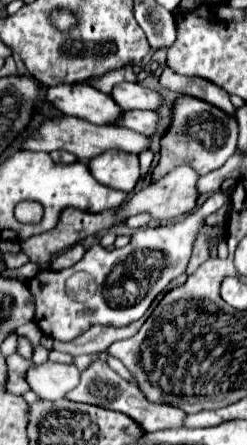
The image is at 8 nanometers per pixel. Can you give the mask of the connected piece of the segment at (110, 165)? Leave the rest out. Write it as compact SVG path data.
M109 150L89 160L89 170L101 184L127 194L139 182L139 158L119 150Z

